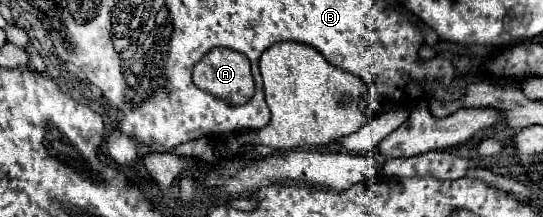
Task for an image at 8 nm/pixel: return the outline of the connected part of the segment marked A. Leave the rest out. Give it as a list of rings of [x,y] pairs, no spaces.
[[[228,48],[210,50],[194,66],[194,84],[230,104],[246,104],[254,94],[248,58]]]

